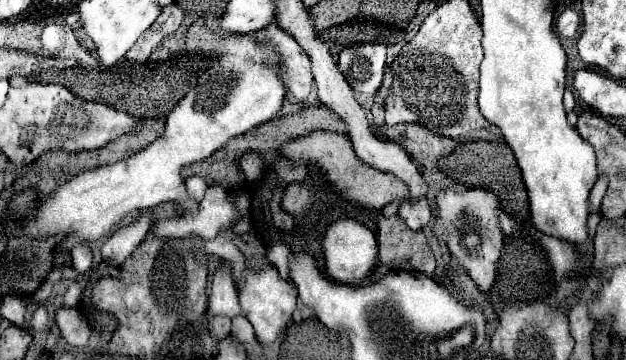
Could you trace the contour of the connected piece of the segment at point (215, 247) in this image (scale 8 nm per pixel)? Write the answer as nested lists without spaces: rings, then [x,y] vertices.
[[[220,234],[214,240],[204,240],[202,250],[206,254],[210,254],[210,256],[214,254],[218,258],[232,260],[234,274],[242,274],[242,270],[244,270],[244,254],[238,250],[238,246],[232,242],[232,238],[228,234]]]

